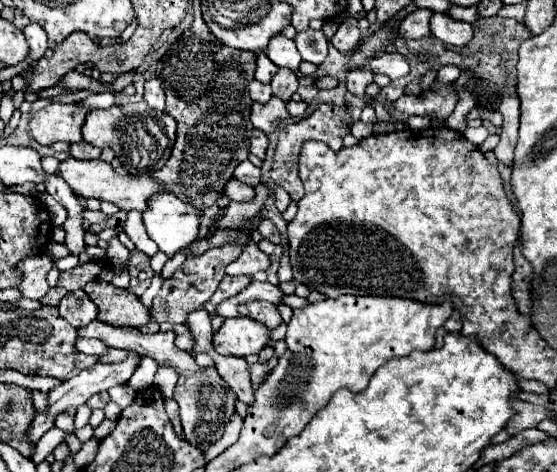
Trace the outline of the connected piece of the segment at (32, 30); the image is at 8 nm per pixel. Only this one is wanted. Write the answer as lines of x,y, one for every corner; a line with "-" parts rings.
30,23
24,27
24,37
30,45
30,59
38,59
48,49
48,37
38,23

